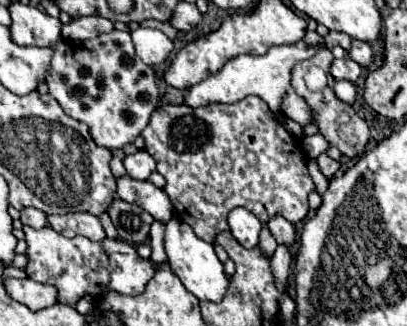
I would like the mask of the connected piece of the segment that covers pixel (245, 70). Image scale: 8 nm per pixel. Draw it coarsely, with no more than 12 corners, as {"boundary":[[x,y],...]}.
{"boundary":[[275,45],[239,55],[191,87],[183,103],[205,107],[257,95],[279,111],[297,61],[317,45]]}

